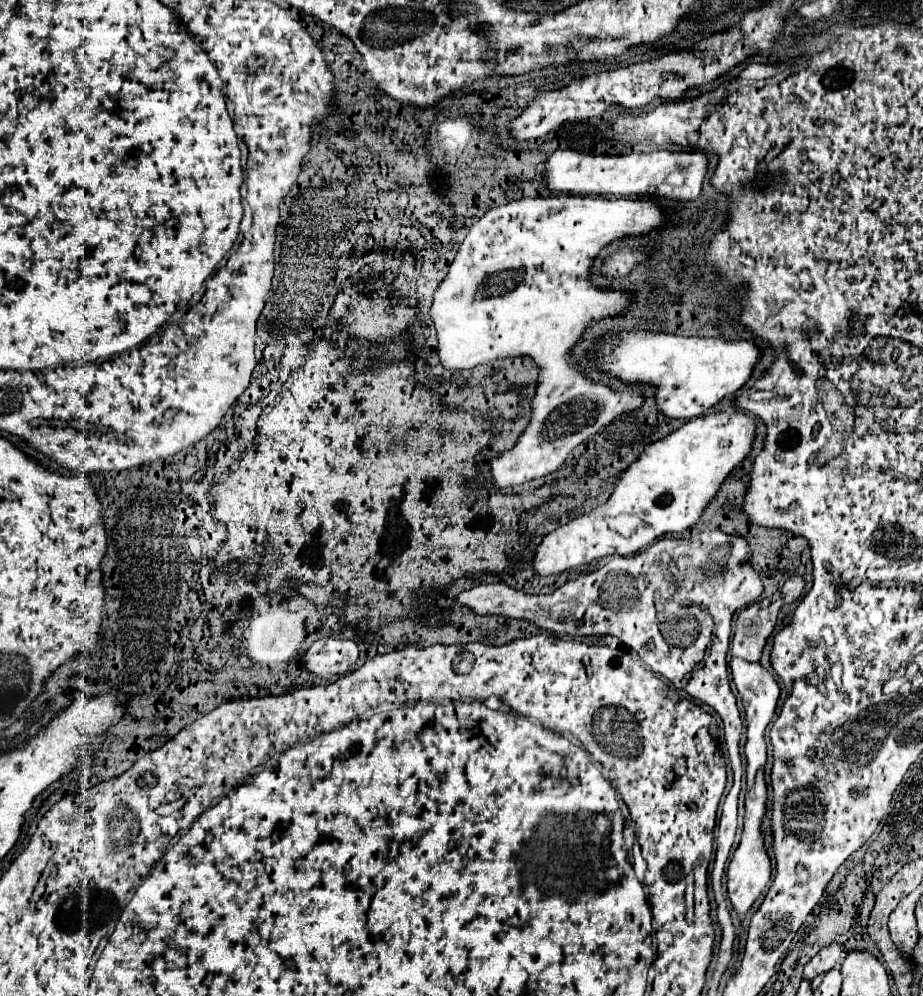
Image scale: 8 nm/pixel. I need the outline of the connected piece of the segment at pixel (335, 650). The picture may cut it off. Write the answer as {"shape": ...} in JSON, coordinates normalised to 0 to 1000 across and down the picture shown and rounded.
{"shape":[[[364,641],[342,643],[329,659],[332,673],[353,685],[364,685],[368,679],[377,677],[384,671],[386,663],[388,649],[384,649],[384,643]]]}

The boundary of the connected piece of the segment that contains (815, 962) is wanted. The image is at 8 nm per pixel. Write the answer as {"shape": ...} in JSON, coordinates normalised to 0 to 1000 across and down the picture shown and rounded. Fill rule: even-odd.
{"shape":[[[901,946],[897,950],[893,950],[873,970],[871,970],[871,982],[884,982],[891,976],[897,976],[899,972],[904,972],[904,968],[908,968],[908,964],[917,958],[917,952],[908,946]]]}

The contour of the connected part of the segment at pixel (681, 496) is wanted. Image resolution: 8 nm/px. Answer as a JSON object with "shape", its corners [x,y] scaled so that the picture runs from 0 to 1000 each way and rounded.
{"shape":[[[802,412],[776,414],[750,420],[722,440],[700,446],[696,456],[670,478],[654,508],[587,540],[576,562],[579,576],[605,578],[654,558],[689,556],[719,536],[739,536],[754,526],[791,472],[810,458],[817,430],[817,420]]]}

